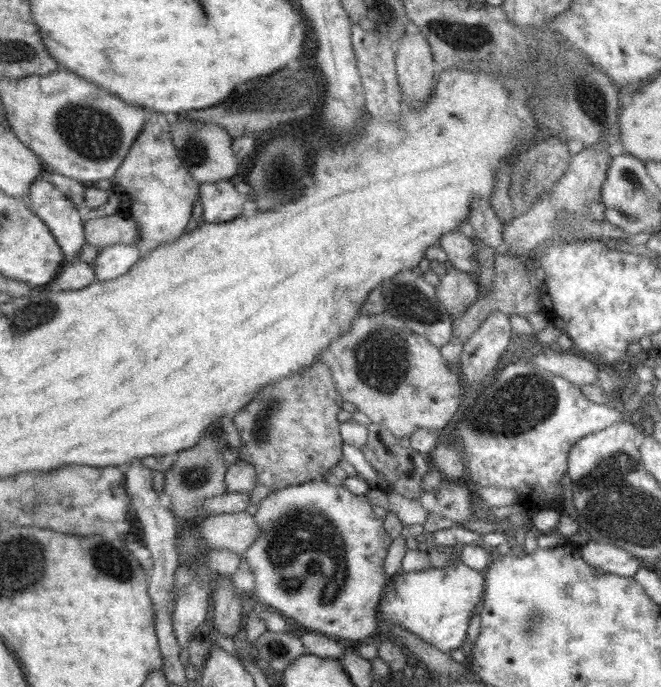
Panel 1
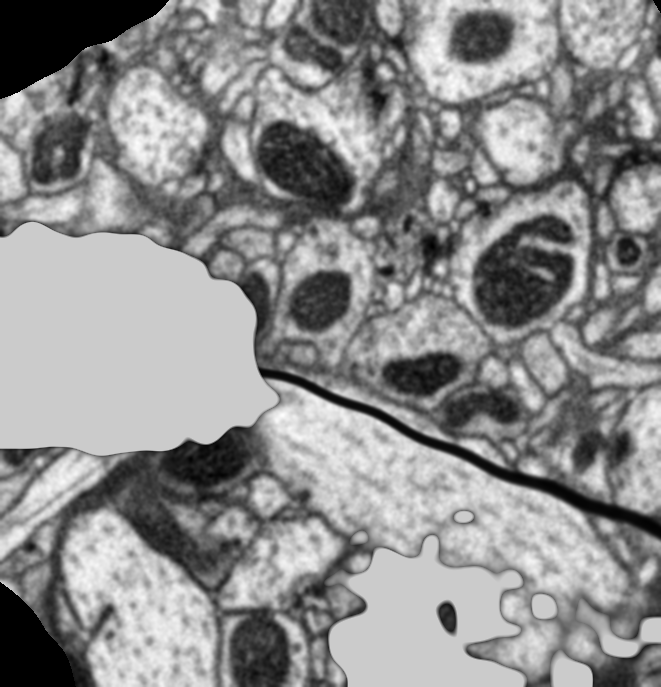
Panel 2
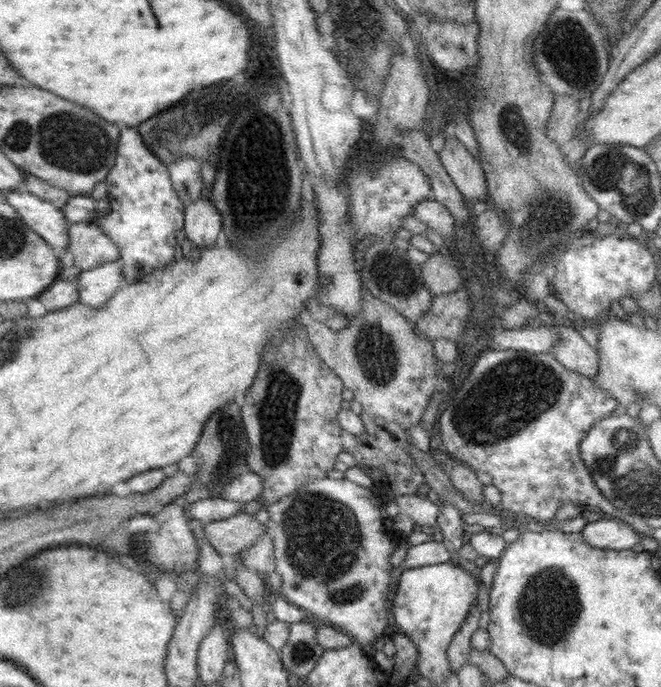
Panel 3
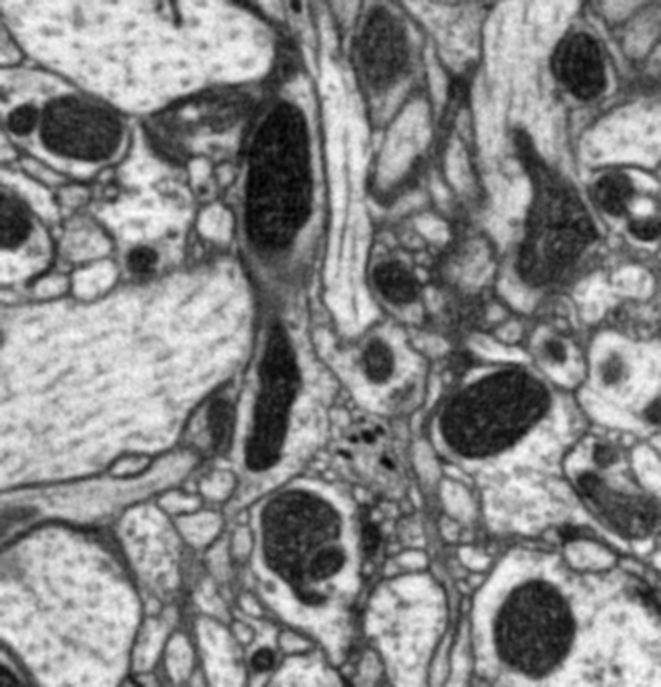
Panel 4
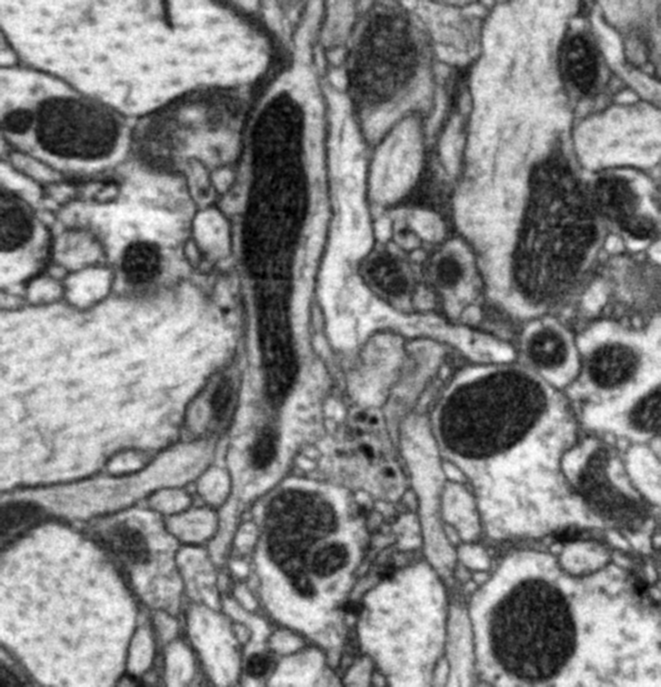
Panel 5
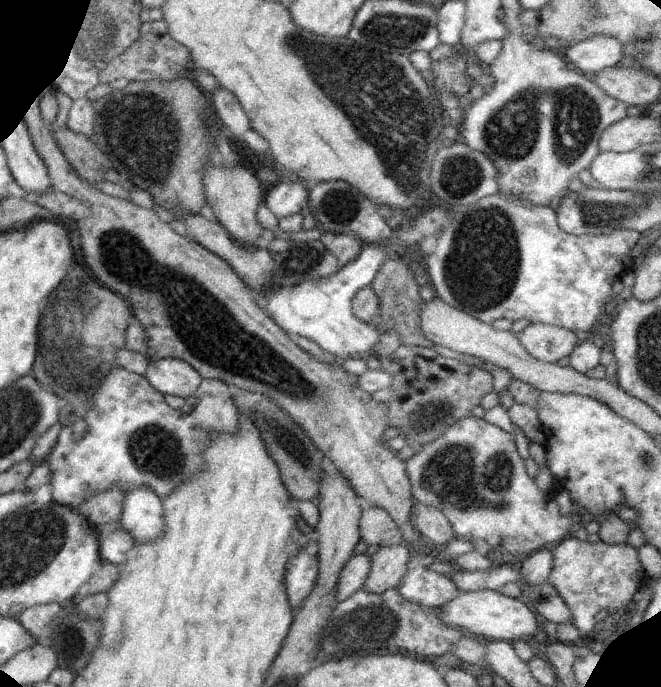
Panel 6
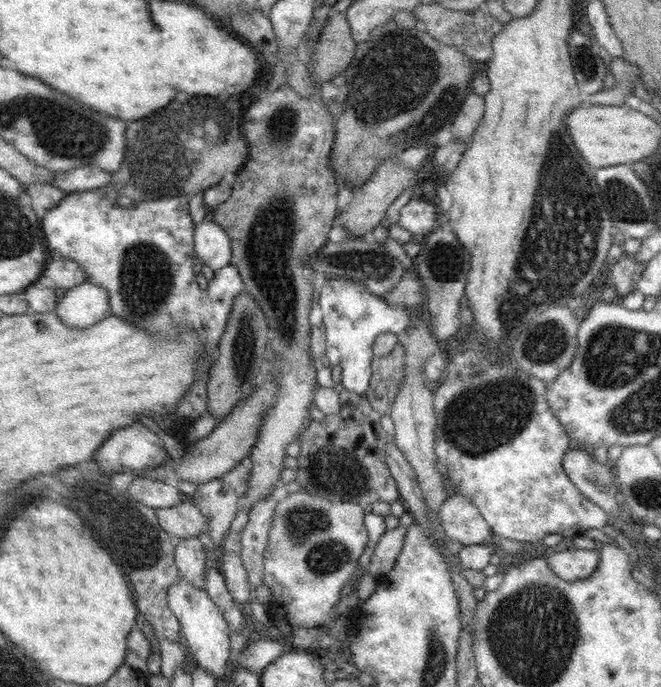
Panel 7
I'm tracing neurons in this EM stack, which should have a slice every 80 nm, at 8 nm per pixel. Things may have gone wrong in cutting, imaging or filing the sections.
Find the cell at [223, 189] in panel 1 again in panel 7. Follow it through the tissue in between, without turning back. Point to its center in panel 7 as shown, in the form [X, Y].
[212, 246]

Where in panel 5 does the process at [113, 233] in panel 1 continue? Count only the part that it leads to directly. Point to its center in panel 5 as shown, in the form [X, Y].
[76, 250]

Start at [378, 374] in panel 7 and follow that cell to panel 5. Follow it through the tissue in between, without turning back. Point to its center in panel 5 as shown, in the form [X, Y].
[427, 355]

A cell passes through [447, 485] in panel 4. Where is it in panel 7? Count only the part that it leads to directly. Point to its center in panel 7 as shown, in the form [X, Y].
[462, 521]

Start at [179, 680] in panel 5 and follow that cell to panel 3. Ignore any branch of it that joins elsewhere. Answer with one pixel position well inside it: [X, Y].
[213, 654]

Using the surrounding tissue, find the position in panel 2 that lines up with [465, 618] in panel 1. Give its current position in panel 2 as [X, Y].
[507, 100]

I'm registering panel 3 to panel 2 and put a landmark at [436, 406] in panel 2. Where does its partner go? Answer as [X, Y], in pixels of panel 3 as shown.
[243, 419]

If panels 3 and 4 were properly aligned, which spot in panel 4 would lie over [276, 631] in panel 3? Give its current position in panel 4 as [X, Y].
[244, 629]

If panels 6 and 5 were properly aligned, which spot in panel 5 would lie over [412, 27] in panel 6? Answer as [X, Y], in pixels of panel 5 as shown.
[633, 220]

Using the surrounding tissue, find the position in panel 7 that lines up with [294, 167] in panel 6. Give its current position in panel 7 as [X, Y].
[454, 205]

